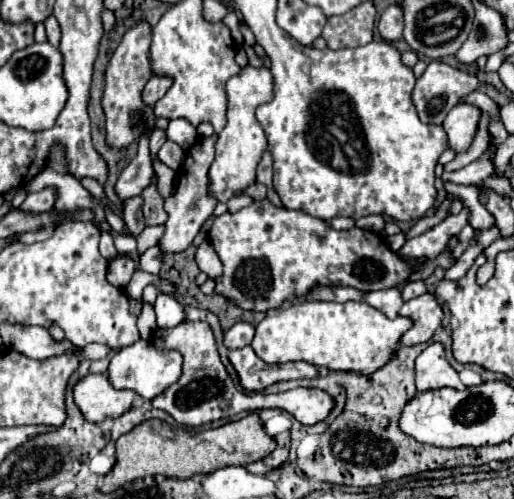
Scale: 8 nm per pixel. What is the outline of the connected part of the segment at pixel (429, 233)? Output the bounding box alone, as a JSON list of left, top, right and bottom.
[398,210,468,258]

